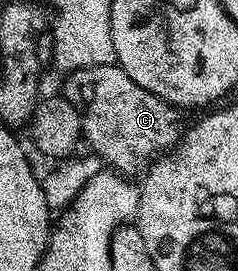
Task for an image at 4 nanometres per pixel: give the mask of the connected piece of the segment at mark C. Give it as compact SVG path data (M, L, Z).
M119 65L82 67L67 74L63 81L62 96L78 111L83 140L92 144L91 152L100 157L109 170L121 175L139 174L153 159L175 150L176 143L182 136L181 110L162 100L149 86L147 89L144 86L147 84L130 79L130 75L126 75L126 71L122 71Z

